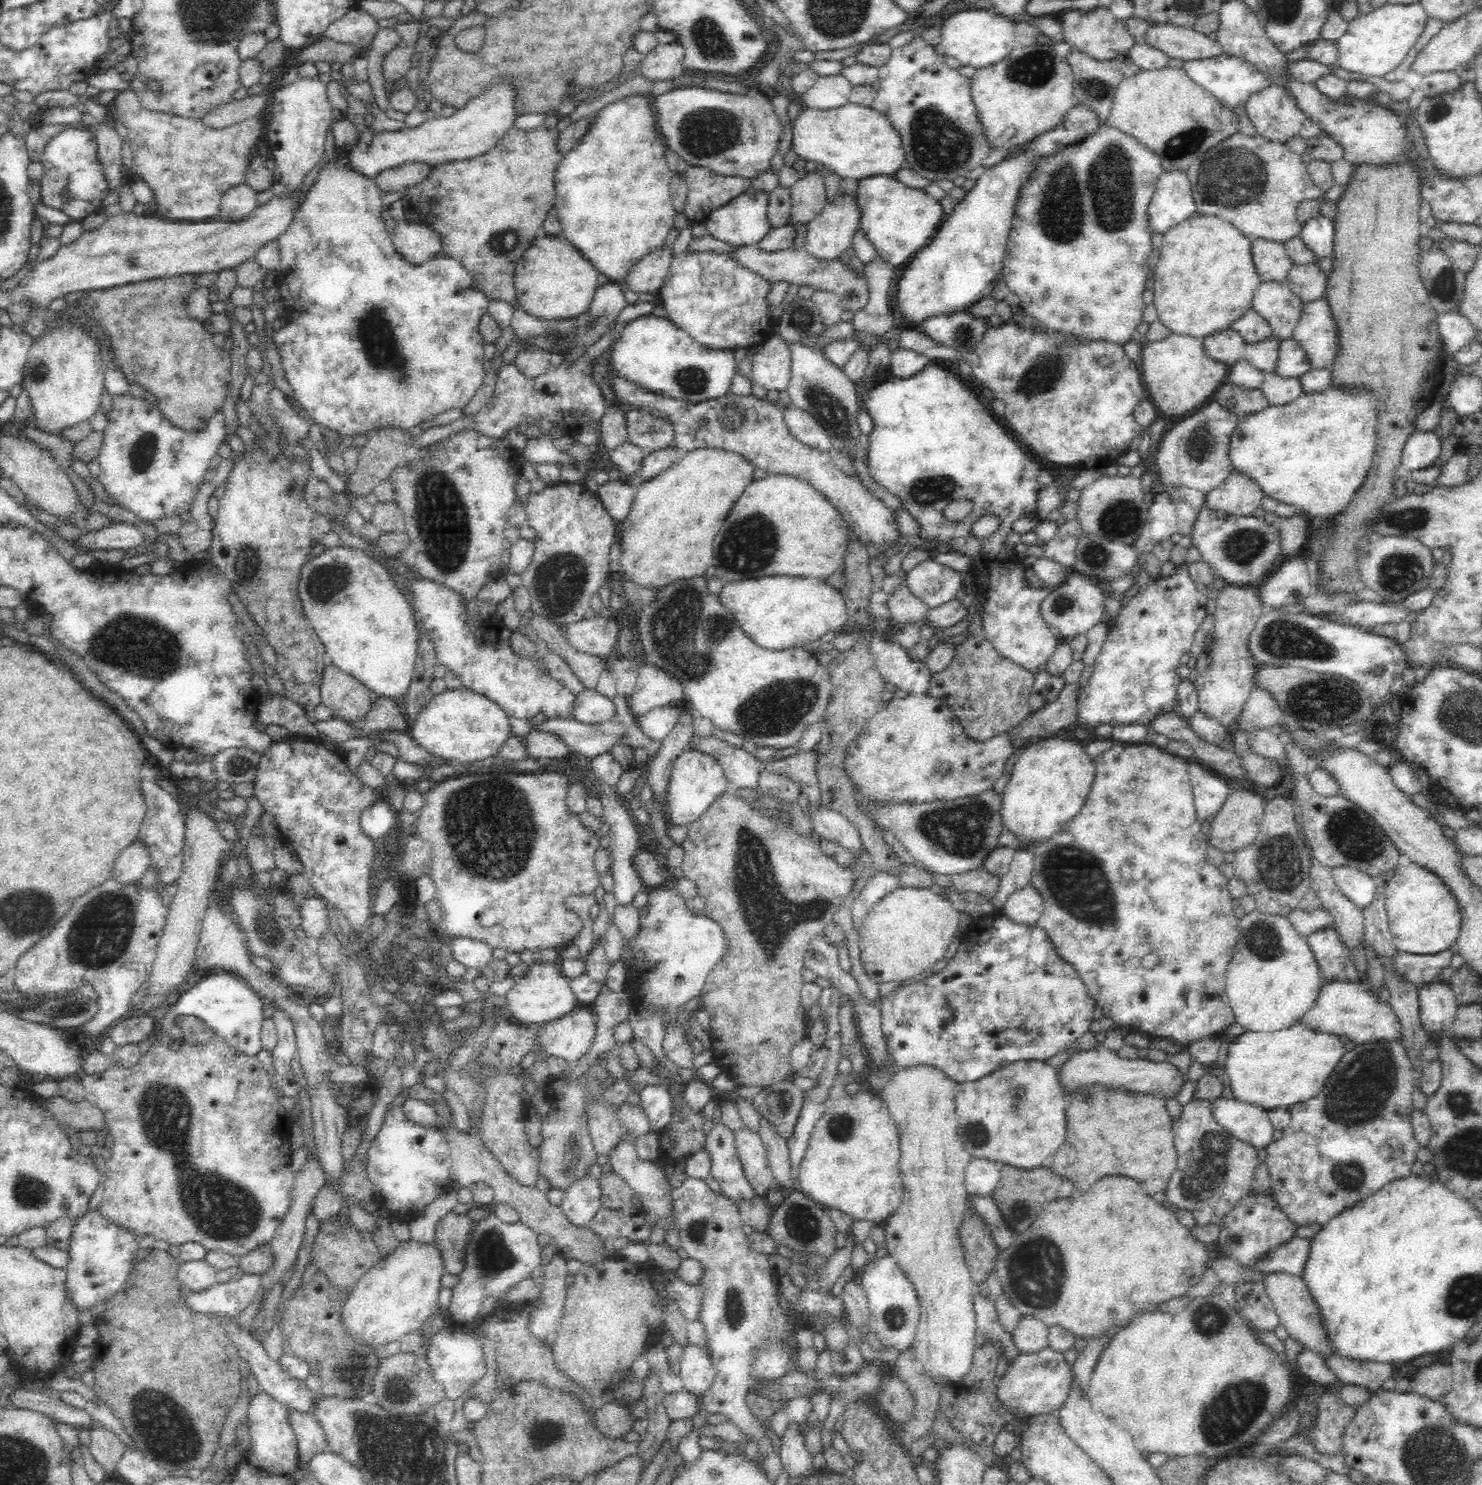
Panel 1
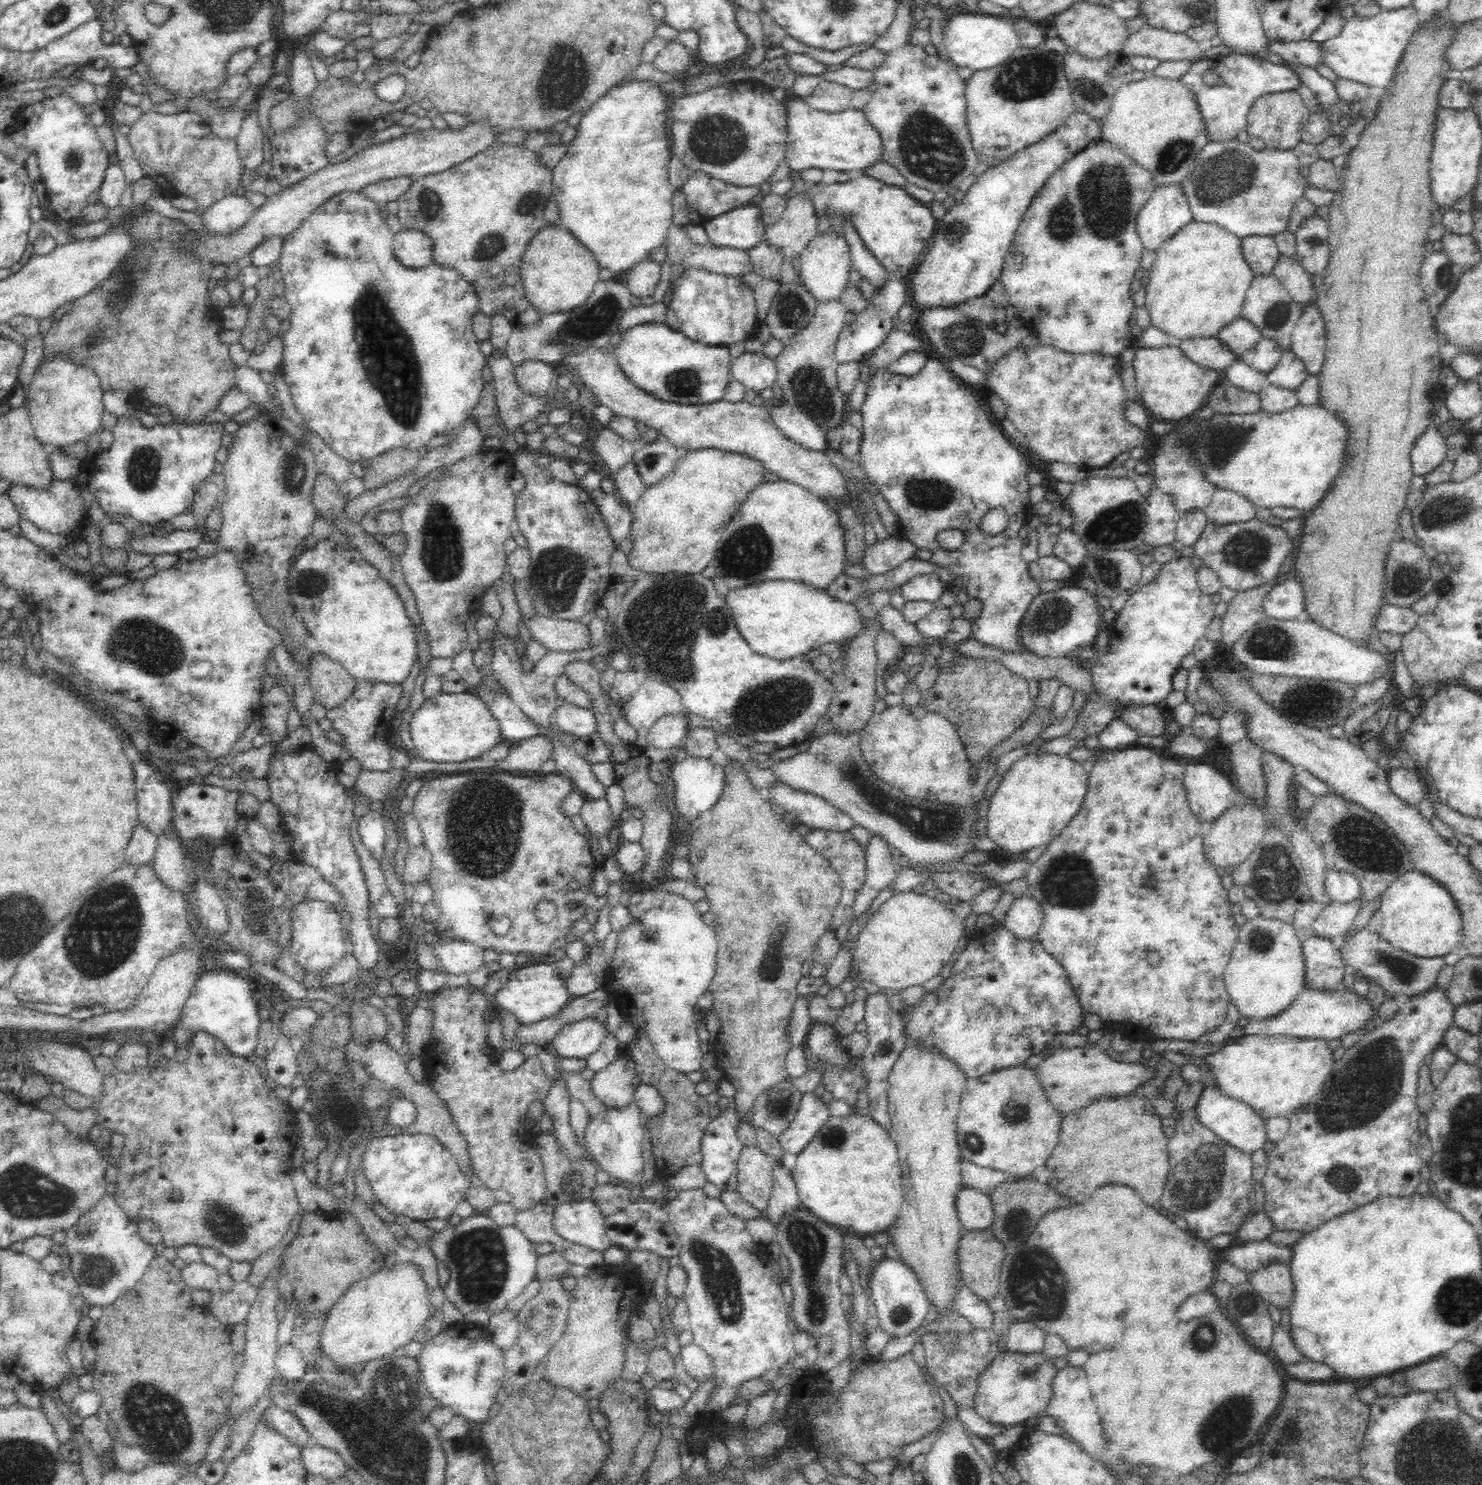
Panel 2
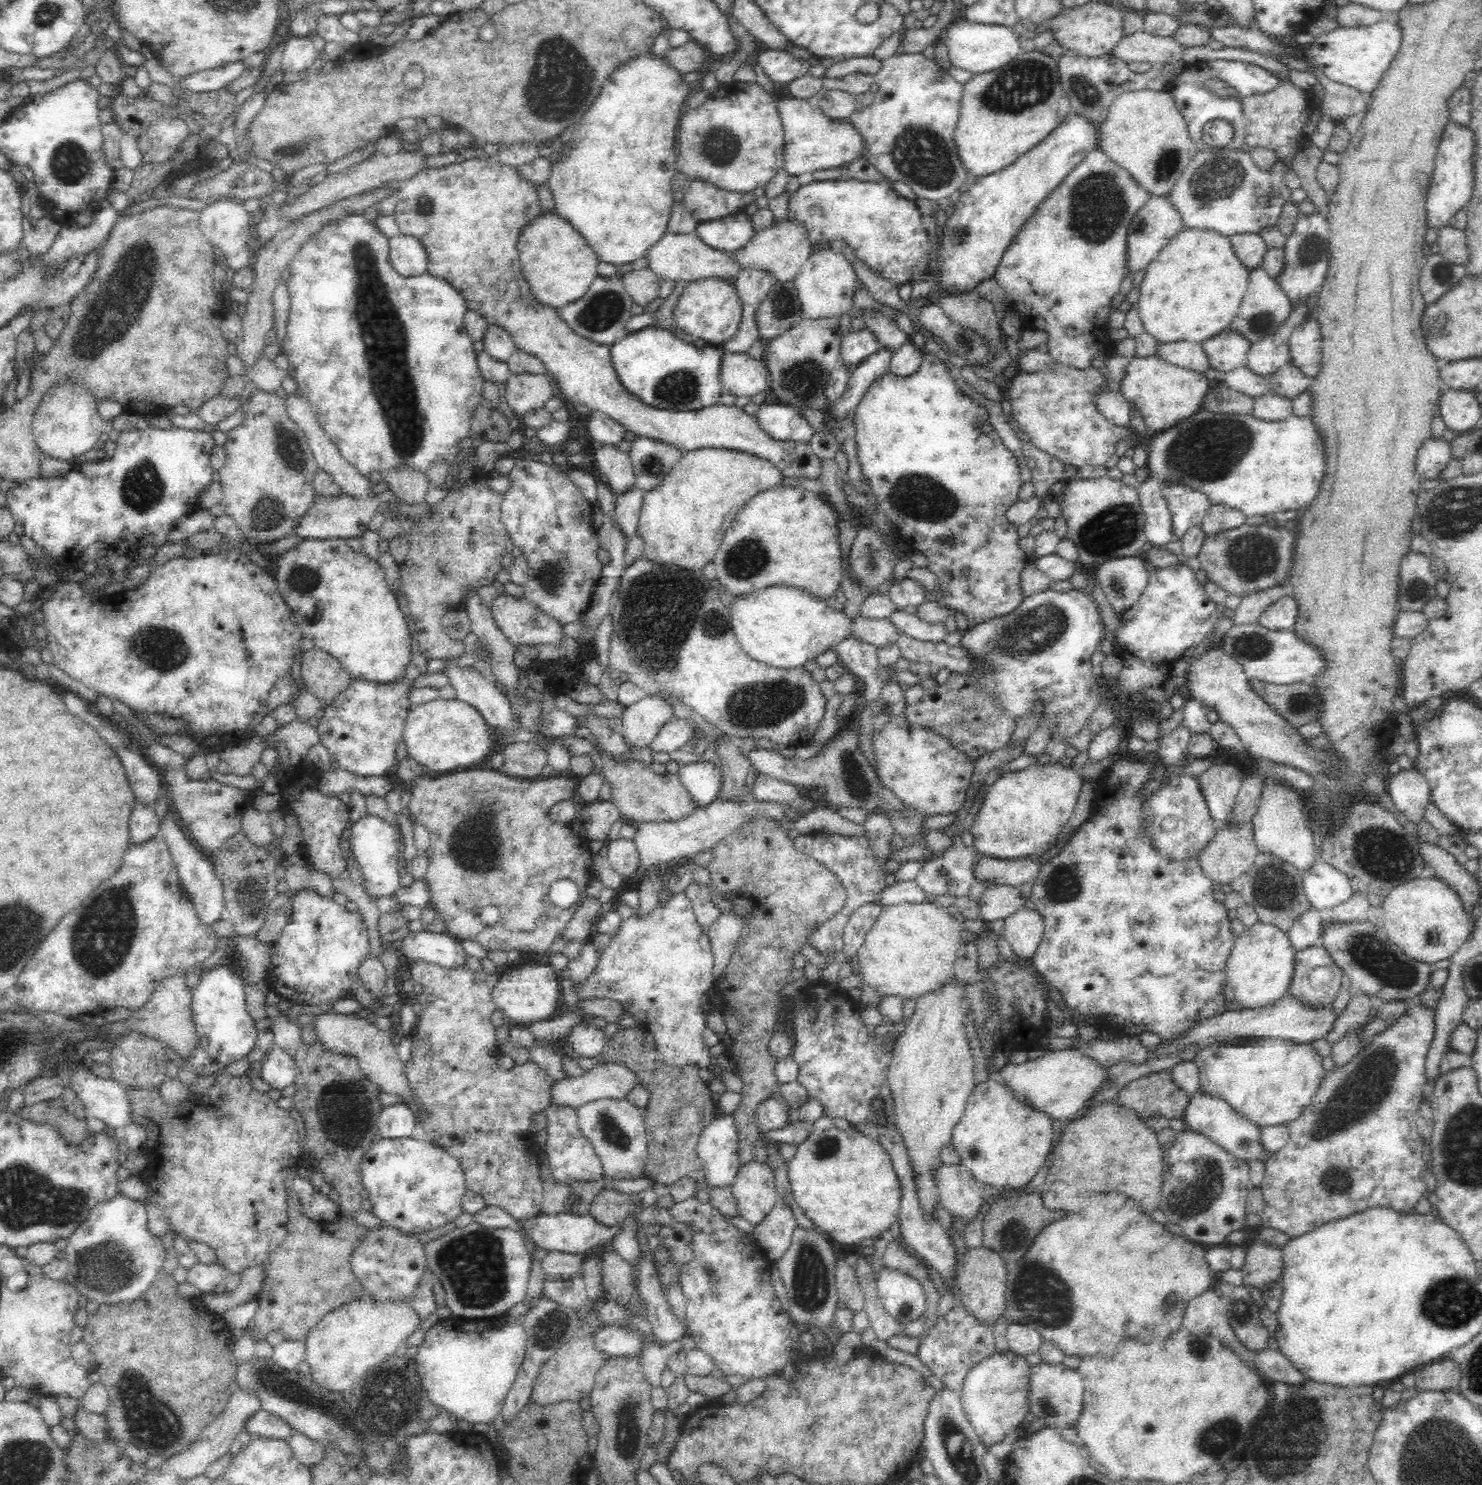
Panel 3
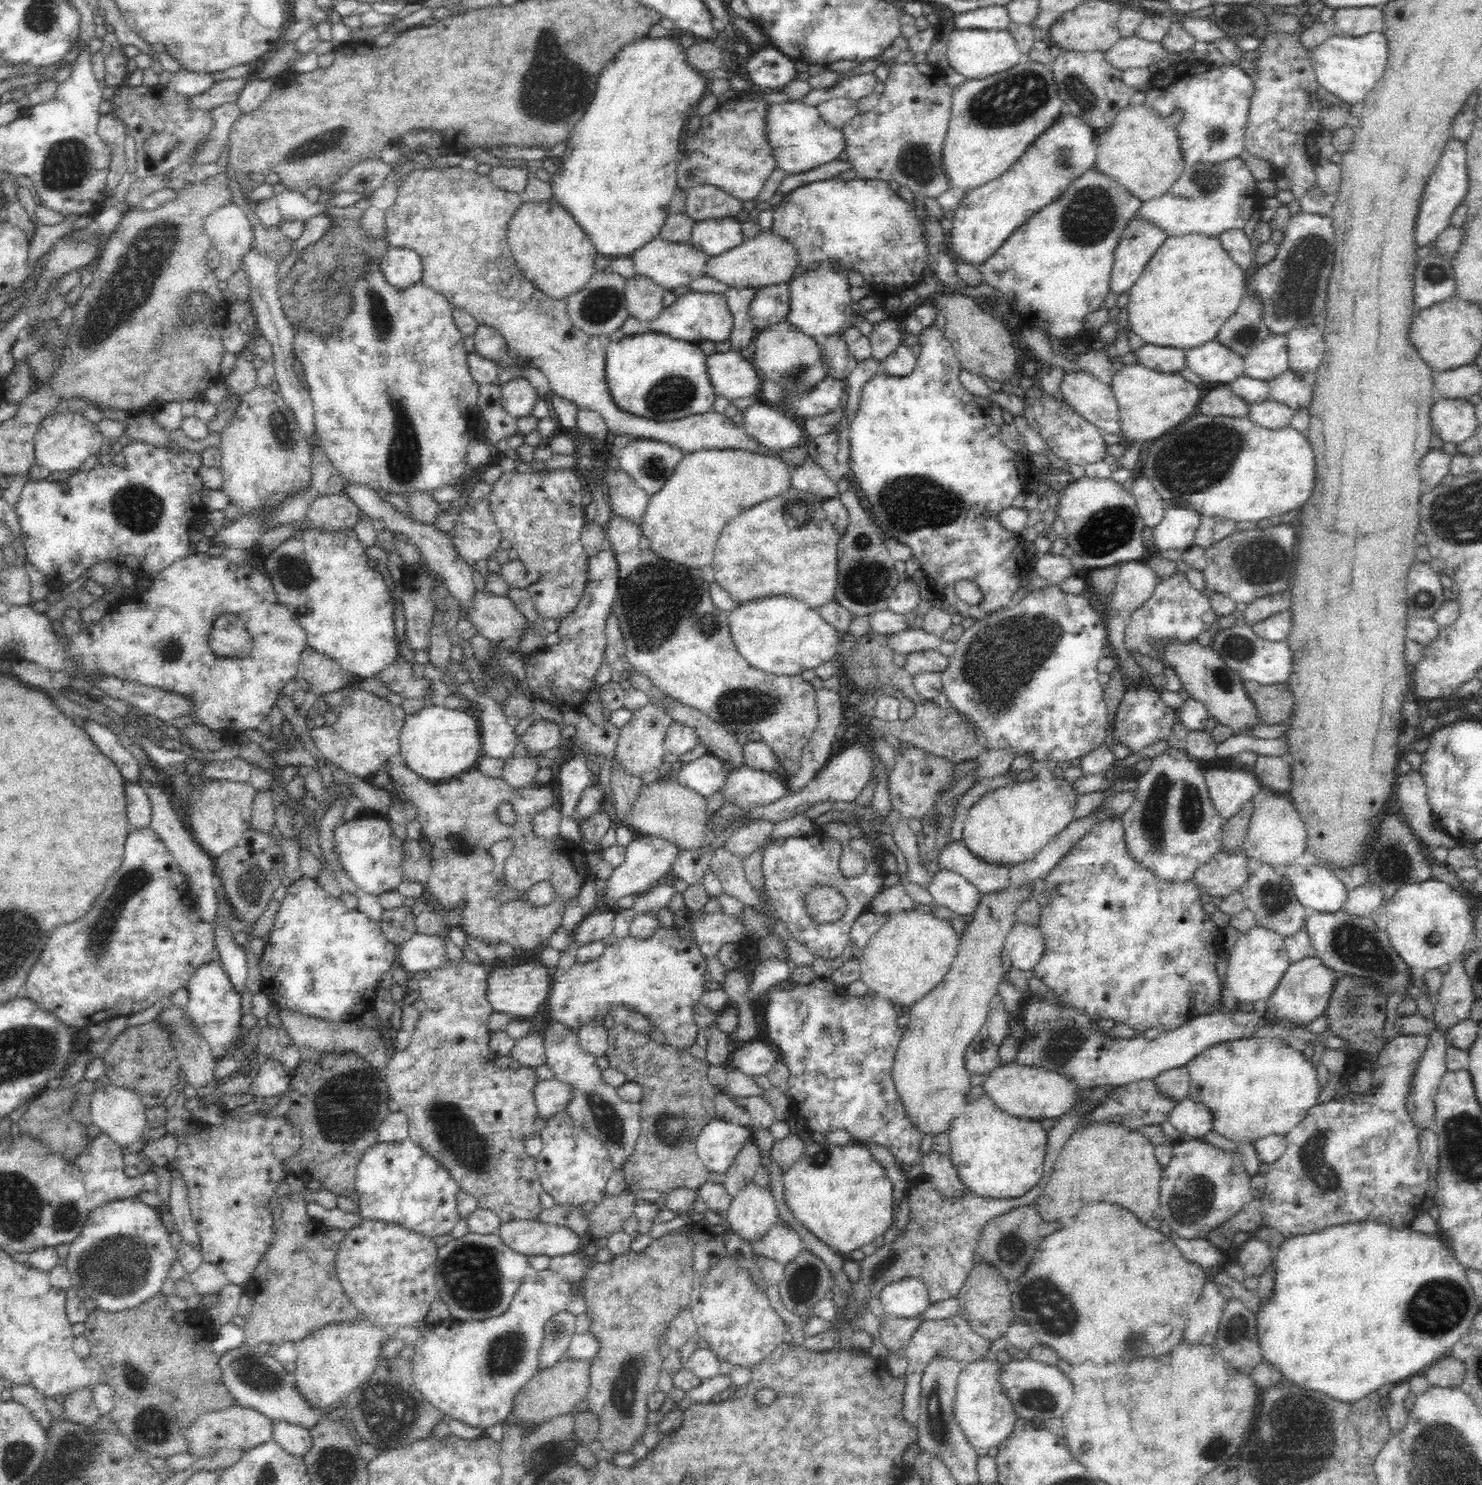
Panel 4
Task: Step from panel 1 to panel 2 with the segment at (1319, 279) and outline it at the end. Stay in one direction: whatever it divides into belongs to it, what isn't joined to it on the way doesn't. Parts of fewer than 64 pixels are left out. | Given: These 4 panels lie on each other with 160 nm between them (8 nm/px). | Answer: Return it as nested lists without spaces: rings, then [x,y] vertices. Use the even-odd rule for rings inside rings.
[[[1281,255],[1272,274],[1282,283],[1291,297],[1300,304],[1314,303],[1318,296],[1313,274],[1300,263],[1300,259]]]

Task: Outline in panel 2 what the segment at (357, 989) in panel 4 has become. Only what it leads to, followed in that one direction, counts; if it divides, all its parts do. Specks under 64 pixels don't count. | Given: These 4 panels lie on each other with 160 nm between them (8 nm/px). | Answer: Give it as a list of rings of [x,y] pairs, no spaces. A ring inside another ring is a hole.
[[[305,900],[296,904],[291,912],[292,942],[290,956],[304,968],[305,972],[326,973],[344,958],[351,948],[342,929],[346,926],[345,916],[335,911],[333,904],[321,900]]]

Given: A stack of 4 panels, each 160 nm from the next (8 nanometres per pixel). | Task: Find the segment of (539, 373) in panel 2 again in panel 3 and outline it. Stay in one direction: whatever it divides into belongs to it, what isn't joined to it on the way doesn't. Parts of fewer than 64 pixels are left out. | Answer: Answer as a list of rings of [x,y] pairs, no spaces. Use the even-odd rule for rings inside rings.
[[[520,372],[509,377],[505,400],[519,419],[529,410],[544,407],[544,403],[553,395],[554,390],[554,379],[548,373]]]

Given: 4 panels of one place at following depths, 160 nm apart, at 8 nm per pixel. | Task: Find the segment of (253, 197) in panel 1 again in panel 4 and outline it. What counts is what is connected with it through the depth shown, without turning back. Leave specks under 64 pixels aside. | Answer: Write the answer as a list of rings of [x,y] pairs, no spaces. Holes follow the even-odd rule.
[[[235,203],[216,207],[204,221],[206,235],[221,256],[214,273],[225,281],[242,267],[242,258],[253,250],[254,227],[249,216]]]

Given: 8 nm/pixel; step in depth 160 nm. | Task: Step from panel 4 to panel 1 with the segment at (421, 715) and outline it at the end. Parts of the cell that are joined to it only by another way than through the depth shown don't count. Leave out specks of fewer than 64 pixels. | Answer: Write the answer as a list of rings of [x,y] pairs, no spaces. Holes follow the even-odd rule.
[[[461,686],[434,695],[408,731],[426,750],[453,762],[467,763],[498,756],[500,748],[513,736],[510,728],[510,717],[497,702]]]

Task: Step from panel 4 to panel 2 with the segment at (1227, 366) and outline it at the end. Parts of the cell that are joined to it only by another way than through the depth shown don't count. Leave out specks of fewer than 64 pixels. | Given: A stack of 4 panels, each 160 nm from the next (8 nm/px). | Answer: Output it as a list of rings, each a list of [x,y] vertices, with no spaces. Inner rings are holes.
[[[1242,316],[1227,324],[1217,335],[1226,345],[1232,347],[1238,356],[1250,350],[1263,337],[1260,329]]]

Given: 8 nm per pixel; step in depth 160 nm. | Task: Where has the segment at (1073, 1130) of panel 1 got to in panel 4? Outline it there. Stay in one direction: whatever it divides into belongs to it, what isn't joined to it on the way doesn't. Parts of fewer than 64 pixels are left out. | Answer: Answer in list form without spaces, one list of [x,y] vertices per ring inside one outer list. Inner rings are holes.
[[[1113,1121],[1090,1122],[1071,1134],[1055,1162],[1052,1176],[1042,1194],[1034,1202],[1044,1220],[1076,1216],[1082,1204],[1094,1200],[1110,1200],[1130,1208],[1142,1222],[1155,1216],[1159,1206],[1163,1168],[1154,1154],[1154,1144],[1142,1132],[1134,1131]]]

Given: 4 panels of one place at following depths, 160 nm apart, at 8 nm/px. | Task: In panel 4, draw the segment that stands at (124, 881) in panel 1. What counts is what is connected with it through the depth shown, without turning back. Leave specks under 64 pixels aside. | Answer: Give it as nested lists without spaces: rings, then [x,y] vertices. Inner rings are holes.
[[[139,783],[126,784],[126,810],[129,830],[146,830],[152,822],[152,801]]]

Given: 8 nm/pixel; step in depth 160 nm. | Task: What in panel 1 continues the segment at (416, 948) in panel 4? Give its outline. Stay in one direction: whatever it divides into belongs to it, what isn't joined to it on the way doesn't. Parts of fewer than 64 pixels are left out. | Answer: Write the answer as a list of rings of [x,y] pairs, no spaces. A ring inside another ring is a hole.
[[[471,938],[448,939],[452,956],[461,964],[481,971],[492,960],[492,950],[490,945]]]

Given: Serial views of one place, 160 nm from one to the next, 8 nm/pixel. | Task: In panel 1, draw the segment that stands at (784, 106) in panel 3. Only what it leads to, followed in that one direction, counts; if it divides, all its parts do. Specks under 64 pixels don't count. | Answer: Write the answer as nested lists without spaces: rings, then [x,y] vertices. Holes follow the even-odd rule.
[[[852,102],[830,110],[803,108],[793,122],[792,130],[791,149],[796,152],[799,159],[814,162],[814,164],[820,163],[842,179],[855,182],[872,176],[895,176],[896,172],[907,165],[906,151],[902,147],[899,131],[891,124],[888,114],[874,108]]]

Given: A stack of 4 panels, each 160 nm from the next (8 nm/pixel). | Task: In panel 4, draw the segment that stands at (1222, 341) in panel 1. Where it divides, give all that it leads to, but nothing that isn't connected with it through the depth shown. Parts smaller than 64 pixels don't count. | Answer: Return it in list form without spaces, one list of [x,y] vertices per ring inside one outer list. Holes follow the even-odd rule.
[[[1144,343],[1138,350],[1138,361],[1159,372],[1179,373],[1186,370],[1186,349]]]

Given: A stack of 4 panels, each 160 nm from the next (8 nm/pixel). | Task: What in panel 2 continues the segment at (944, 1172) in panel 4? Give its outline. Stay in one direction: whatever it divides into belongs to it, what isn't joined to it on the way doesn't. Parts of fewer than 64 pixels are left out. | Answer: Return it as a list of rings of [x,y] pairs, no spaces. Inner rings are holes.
[[[965,1186],[960,1192],[957,1209],[963,1229],[988,1230],[992,1226],[994,1213],[989,1195]]]

